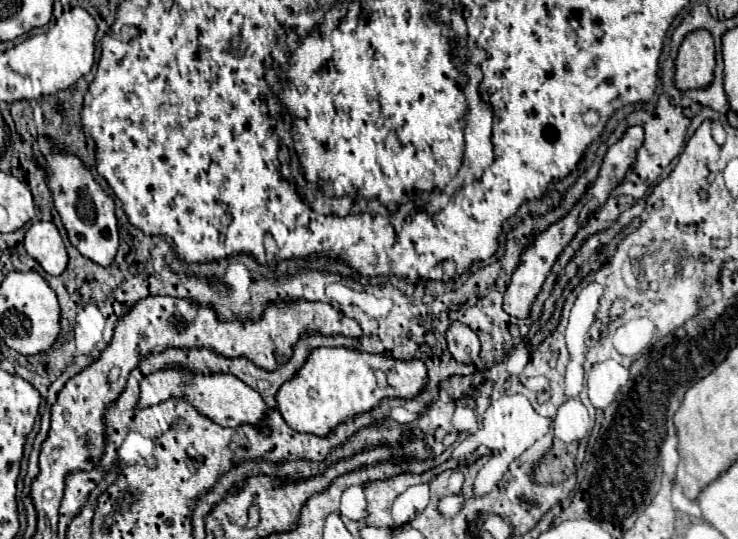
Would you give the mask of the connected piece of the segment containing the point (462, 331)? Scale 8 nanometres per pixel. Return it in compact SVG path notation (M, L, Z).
M452 322L448 328L448 334L446 334L446 340L448 340L450 354L458 362L470 364L476 360L476 356L480 352L480 340L468 326L464 326L462 322Z

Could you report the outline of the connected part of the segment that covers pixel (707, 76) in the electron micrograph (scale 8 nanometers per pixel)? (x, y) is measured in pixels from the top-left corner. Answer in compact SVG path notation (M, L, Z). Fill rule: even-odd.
M694 30L678 48L674 66L674 86L678 90L704 88L714 76L714 40L708 30Z

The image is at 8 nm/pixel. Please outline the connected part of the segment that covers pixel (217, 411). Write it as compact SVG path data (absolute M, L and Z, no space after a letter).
M170 366L158 370L156 374L146 374L140 380L140 398L136 408L156 406L168 398L188 400L200 414L210 418L220 426L240 426L240 424L258 424L264 418L266 404L256 390L240 382L232 374L192 374L180 366Z

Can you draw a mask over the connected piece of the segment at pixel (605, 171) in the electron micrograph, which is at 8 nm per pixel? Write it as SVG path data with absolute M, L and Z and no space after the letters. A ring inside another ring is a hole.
M630 126L626 128L626 132L622 134L622 138L612 144L606 150L606 156L602 160L600 172L596 182L586 190L584 198L586 198L586 206L590 204L590 210L596 210L598 206L604 204L604 200L608 198L608 192L622 182L624 172L628 170L628 166L634 162L634 154L636 148L640 146L640 142L644 140L644 130L642 126Z

